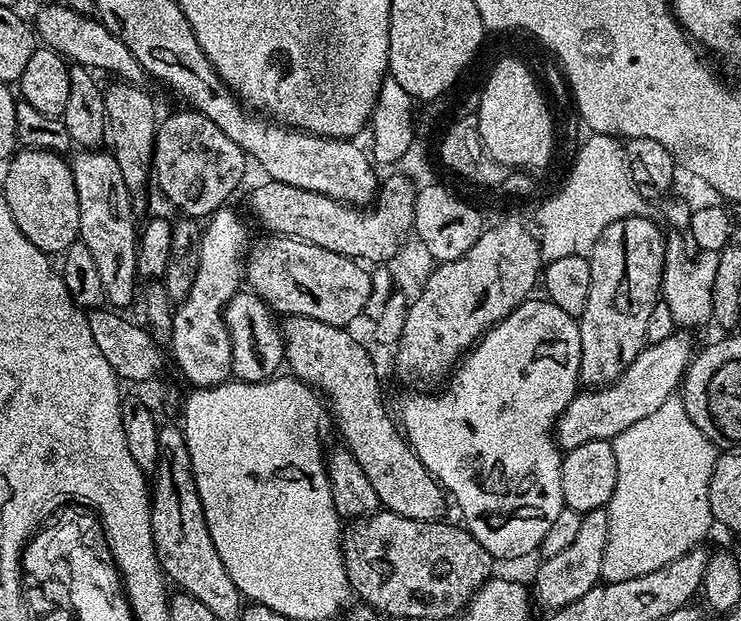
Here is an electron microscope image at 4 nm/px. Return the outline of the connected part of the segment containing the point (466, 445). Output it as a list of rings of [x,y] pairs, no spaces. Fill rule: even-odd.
[[[529,298],[524,303],[518,305],[509,316],[502,318],[502,322],[495,324],[490,331],[485,332],[466,355],[456,365],[454,371],[447,377],[445,386],[441,392],[436,392],[433,396],[412,396],[400,408],[400,420],[403,435],[406,437],[412,451],[426,466],[426,470],[440,483],[441,488],[447,490],[456,499],[456,504],[460,507],[460,512],[464,515],[462,519],[463,527],[471,532],[492,557],[496,557],[500,552],[512,552],[516,548],[516,553],[524,558],[524,548],[528,548],[535,553],[539,549],[542,538],[546,538],[546,530],[550,530],[550,525],[557,520],[558,514],[562,514],[565,508],[562,498],[562,449],[556,443],[554,429],[556,419],[566,410],[566,406],[573,400],[578,391],[580,378],[580,359],[582,358],[582,338],[580,337],[580,326],[577,317],[566,314],[566,310],[558,310],[551,300],[547,298]],[[480,456],[480,484],[476,481],[476,476],[472,473],[472,460]]]

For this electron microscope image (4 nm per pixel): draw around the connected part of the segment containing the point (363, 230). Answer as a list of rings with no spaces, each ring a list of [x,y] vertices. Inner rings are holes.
[[[388,176],[385,180],[383,177],[378,195],[371,206],[343,204],[341,200],[335,200],[326,194],[302,190],[298,186],[286,186],[277,180],[263,183],[249,194],[248,208],[260,219],[262,227],[269,228],[267,231],[277,236],[289,236],[295,240],[310,242],[314,246],[322,246],[322,250],[334,250],[334,254],[351,256],[352,259],[361,262],[369,262],[368,260],[386,262],[398,254],[413,231],[414,204],[418,188],[404,176]]]

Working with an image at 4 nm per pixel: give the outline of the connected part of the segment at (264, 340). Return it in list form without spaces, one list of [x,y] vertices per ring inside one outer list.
[[[251,290],[235,292],[224,304],[224,321],[230,334],[232,347],[232,376],[246,383],[271,380],[281,371],[284,359],[284,333],[279,323],[275,324],[274,313]]]

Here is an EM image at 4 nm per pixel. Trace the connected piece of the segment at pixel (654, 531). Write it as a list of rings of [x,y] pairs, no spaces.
[[[679,395],[671,396],[654,414],[634,422],[612,441],[614,458],[618,462],[618,482],[614,494],[606,505],[610,530],[606,538],[606,554],[602,554],[602,577],[609,580],[629,580],[635,576],[650,574],[670,562],[672,558],[672,468],[710,468],[714,470],[718,455],[717,445],[686,414],[684,401]]]

